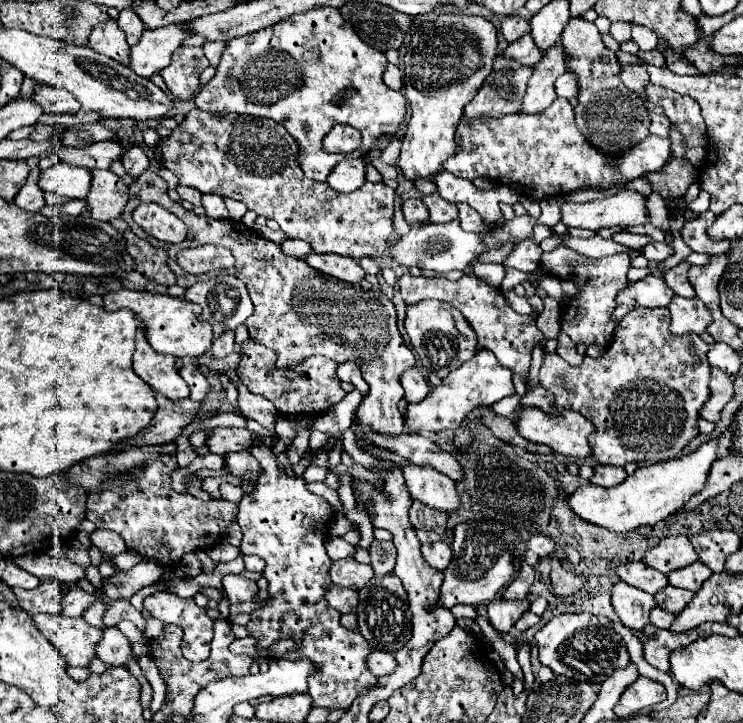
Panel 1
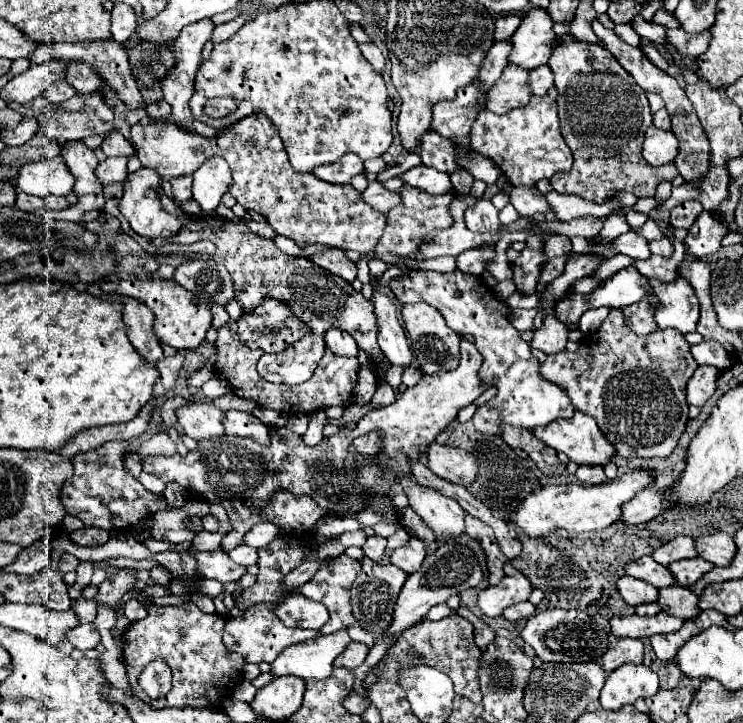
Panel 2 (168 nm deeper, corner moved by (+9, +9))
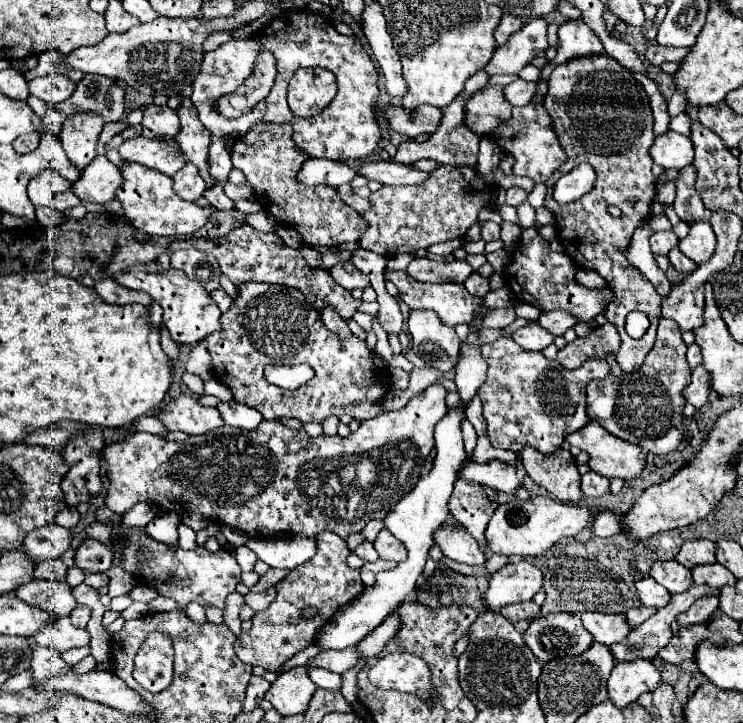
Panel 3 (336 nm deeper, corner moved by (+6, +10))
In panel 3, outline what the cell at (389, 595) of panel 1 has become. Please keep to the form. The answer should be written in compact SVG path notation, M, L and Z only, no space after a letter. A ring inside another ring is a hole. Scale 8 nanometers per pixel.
M386 560L366 562L366 564L360 568L360 576L362 576L364 586L372 586L372 584L374 584L376 574L378 574L378 572L382 572L382 570L388 570L388 568L394 568L394 562L386 562Z

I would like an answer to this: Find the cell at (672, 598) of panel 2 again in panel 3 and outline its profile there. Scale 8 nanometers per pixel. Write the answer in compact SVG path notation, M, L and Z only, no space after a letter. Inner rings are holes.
M702 596L698 598L686 612L682 612L674 624L672 624L672 632L676 634L680 628L684 626L694 626L694 624L706 624L706 620L710 620L710 616L714 614L714 610L718 608L720 600L718 596Z

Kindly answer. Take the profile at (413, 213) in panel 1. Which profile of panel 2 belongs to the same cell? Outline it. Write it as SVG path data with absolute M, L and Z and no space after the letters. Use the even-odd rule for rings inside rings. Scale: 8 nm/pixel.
M373 181L363 191L363 201L369 203L373 209L381 211L381 213L387 213L395 205L399 205L399 191L389 191L389 189L383 187L383 183Z

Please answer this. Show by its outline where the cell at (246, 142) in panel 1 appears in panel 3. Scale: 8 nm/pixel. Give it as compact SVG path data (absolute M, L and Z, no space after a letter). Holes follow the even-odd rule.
M258 122L246 136L238 138L236 144L232 146L232 164L234 164L234 168L242 170L244 176L250 180L250 184L254 186L254 196L262 204L262 208L268 210L282 226L296 228L302 234L302 238L308 246L314 246L314 248L326 246L326 248L330 248L338 242L358 242L362 232L366 230L366 222L358 216L356 210L352 210L342 200L338 200L336 188L330 188L330 186L302 186L302 184L296 182L296 174L302 168L302 164L308 160L308 156L298 152L298 148L294 148L292 132L294 132L292 124L264 124L264 122Z

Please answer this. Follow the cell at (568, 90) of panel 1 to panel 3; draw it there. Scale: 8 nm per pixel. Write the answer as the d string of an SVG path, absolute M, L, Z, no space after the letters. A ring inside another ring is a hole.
M518 78L516 82L504 86L504 98L512 106L526 106L532 100L534 92L536 92L536 82L526 82L522 78Z

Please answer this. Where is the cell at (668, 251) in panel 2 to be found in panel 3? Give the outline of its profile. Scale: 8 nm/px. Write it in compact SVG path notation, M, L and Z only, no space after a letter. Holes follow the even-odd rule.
M674 248L670 254L668 254L668 260L670 260L670 264L672 264L672 268L676 270L676 272L680 272L680 274L690 274L690 272L694 272L698 266L690 260L690 258L686 258L678 248Z

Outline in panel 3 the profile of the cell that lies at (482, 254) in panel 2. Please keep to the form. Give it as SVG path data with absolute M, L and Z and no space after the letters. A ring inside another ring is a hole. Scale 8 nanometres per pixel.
M414 258L406 272L418 282L456 282L462 284L470 274L472 268L466 260L452 260L452 262L434 262L428 258Z

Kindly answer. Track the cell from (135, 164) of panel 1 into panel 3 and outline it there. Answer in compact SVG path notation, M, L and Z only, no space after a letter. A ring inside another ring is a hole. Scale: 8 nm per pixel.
M96 156L82 172L80 180L72 184L72 192L80 202L108 204L114 200L116 188L122 184L122 174L118 166L106 160L106 156Z

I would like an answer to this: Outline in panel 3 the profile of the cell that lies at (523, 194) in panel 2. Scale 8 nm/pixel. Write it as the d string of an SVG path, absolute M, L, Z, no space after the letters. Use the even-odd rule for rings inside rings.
M518 186L508 188L508 190L506 190L506 204L510 204L510 206L520 206L522 202L526 202L526 196L528 196L528 192L526 192L524 188L518 188Z

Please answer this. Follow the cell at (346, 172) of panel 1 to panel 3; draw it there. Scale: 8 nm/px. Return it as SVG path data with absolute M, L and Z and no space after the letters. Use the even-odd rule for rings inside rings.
M308 158L306 164L302 166L302 172L298 172L298 180L300 180L298 184L338 188L342 184L348 184L354 176L356 176L356 170L342 162Z

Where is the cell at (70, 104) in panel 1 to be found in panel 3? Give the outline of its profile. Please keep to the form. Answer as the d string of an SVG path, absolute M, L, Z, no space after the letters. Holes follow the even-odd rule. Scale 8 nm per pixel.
M48 74L48 76L30 80L28 88L40 100L44 100L48 104L60 104L74 92L76 82L72 82L66 74Z

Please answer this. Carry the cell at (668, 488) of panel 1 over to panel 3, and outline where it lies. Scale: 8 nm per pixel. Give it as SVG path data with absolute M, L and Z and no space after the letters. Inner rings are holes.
M538 496L534 500L514 498L506 504L500 504L486 528L486 546L492 554L504 556L540 556L550 546L560 542L562 538L576 536L582 528L590 526L594 516L590 508L580 508L578 504L560 502L554 498Z

